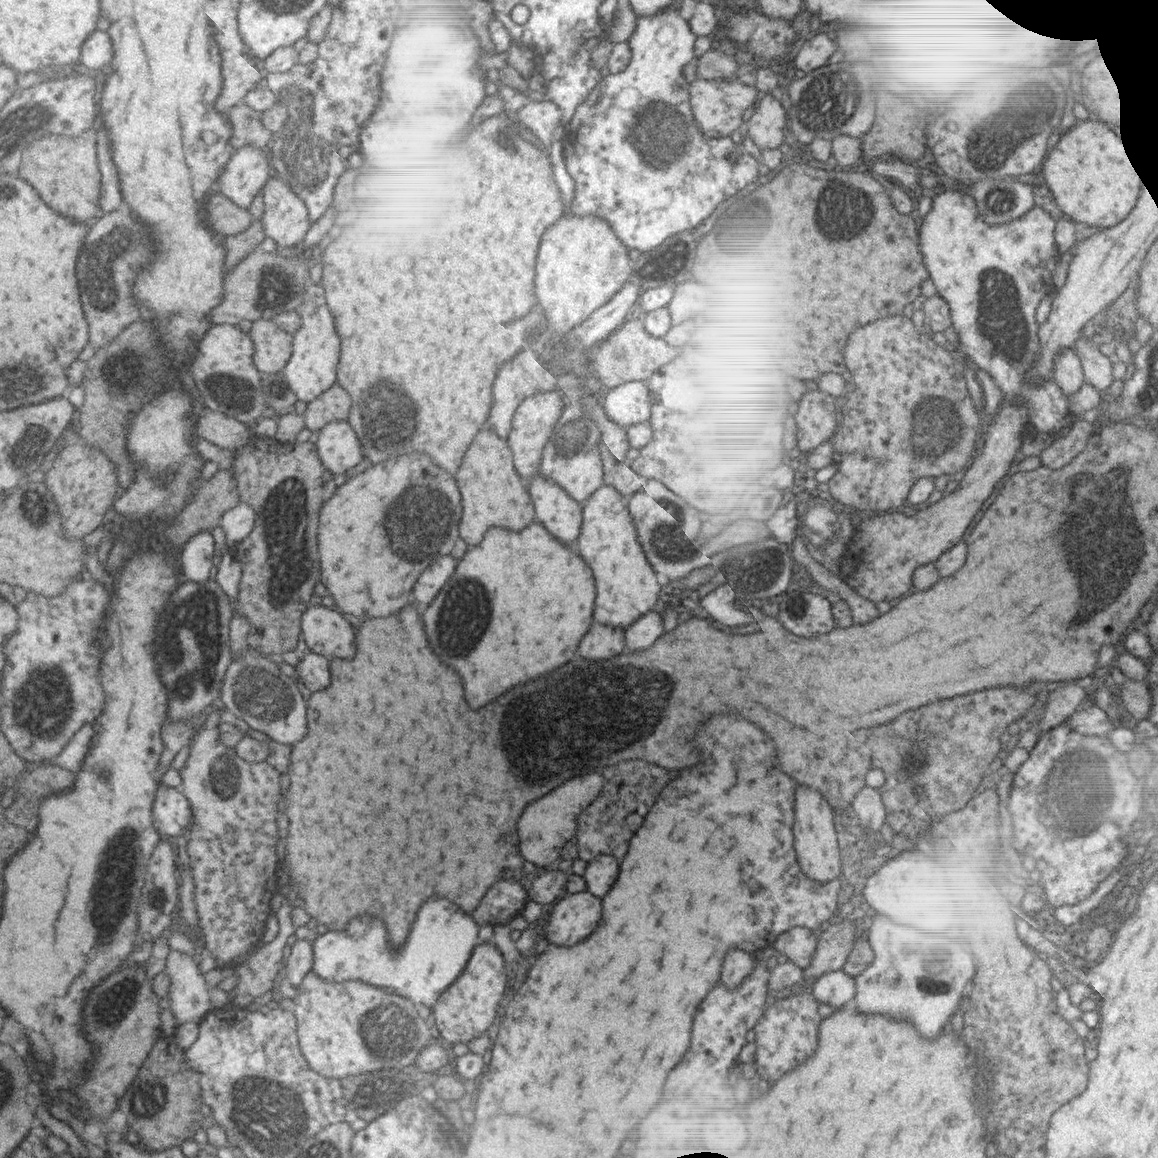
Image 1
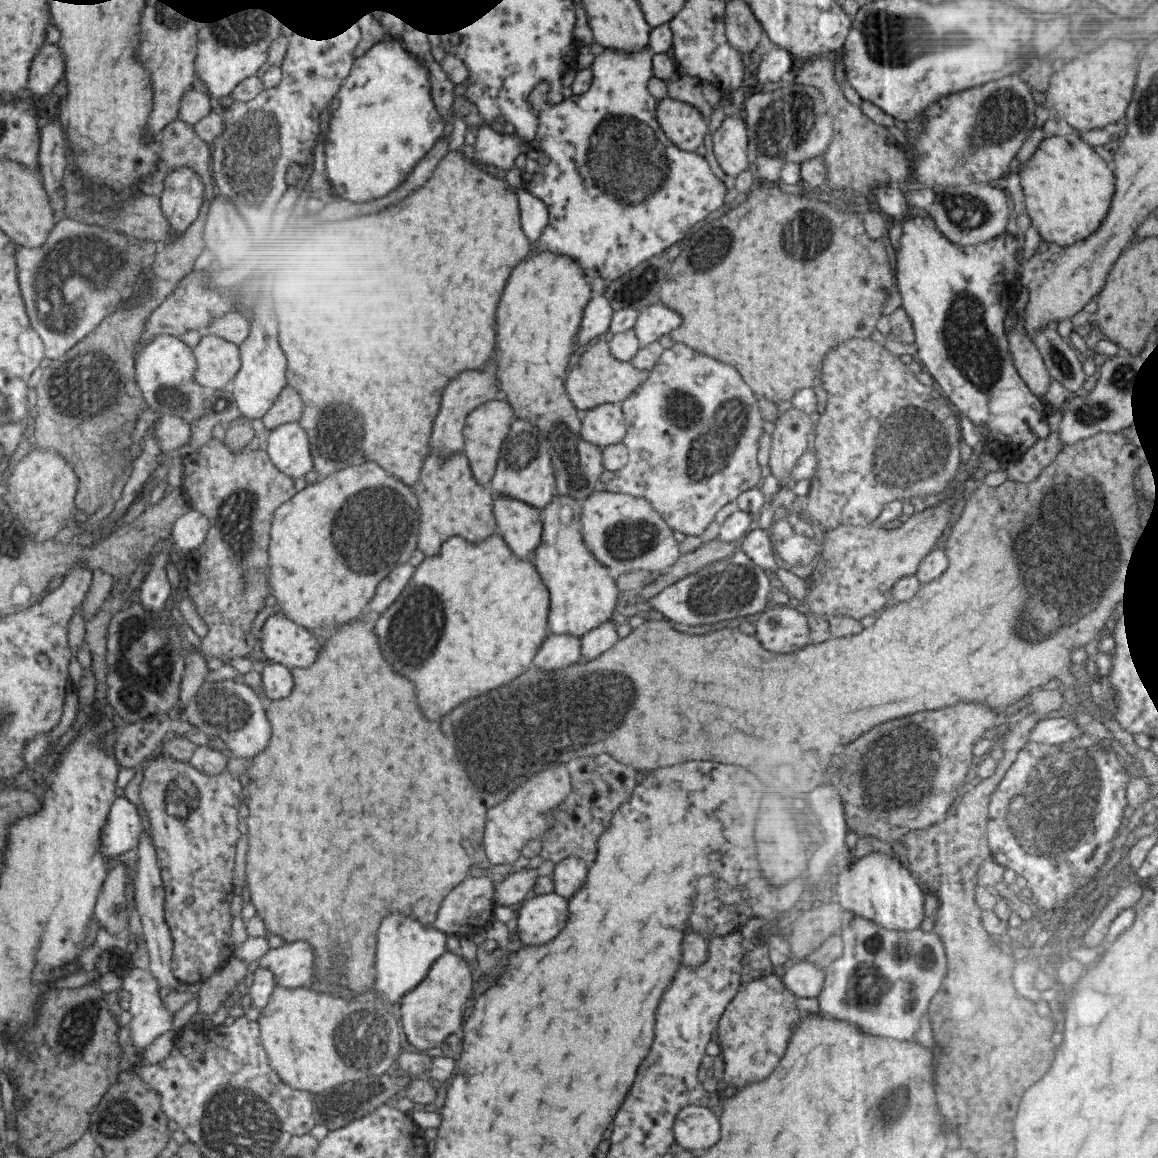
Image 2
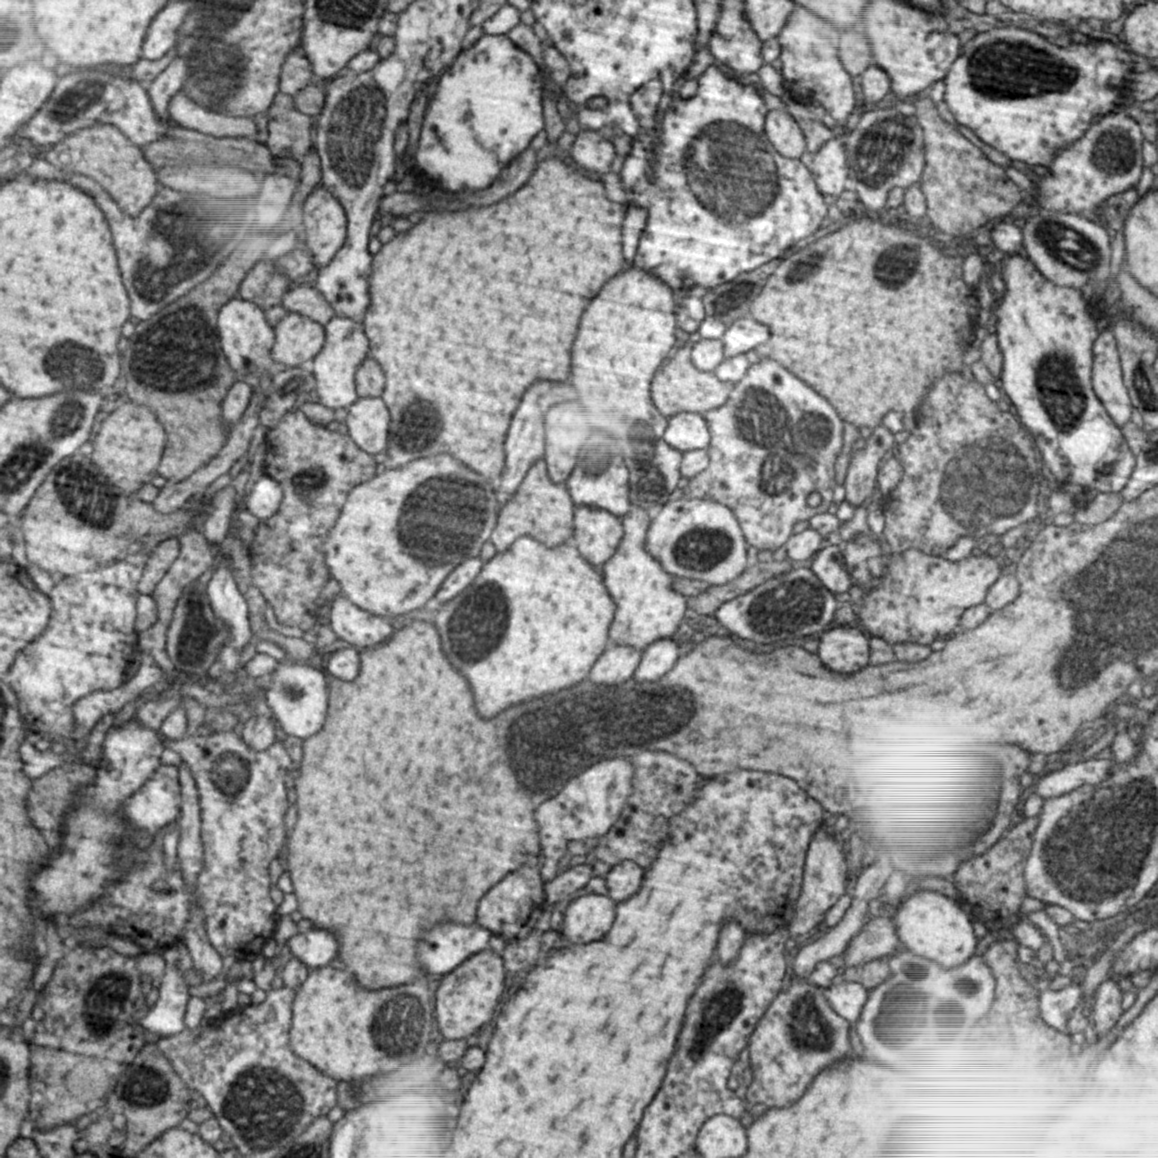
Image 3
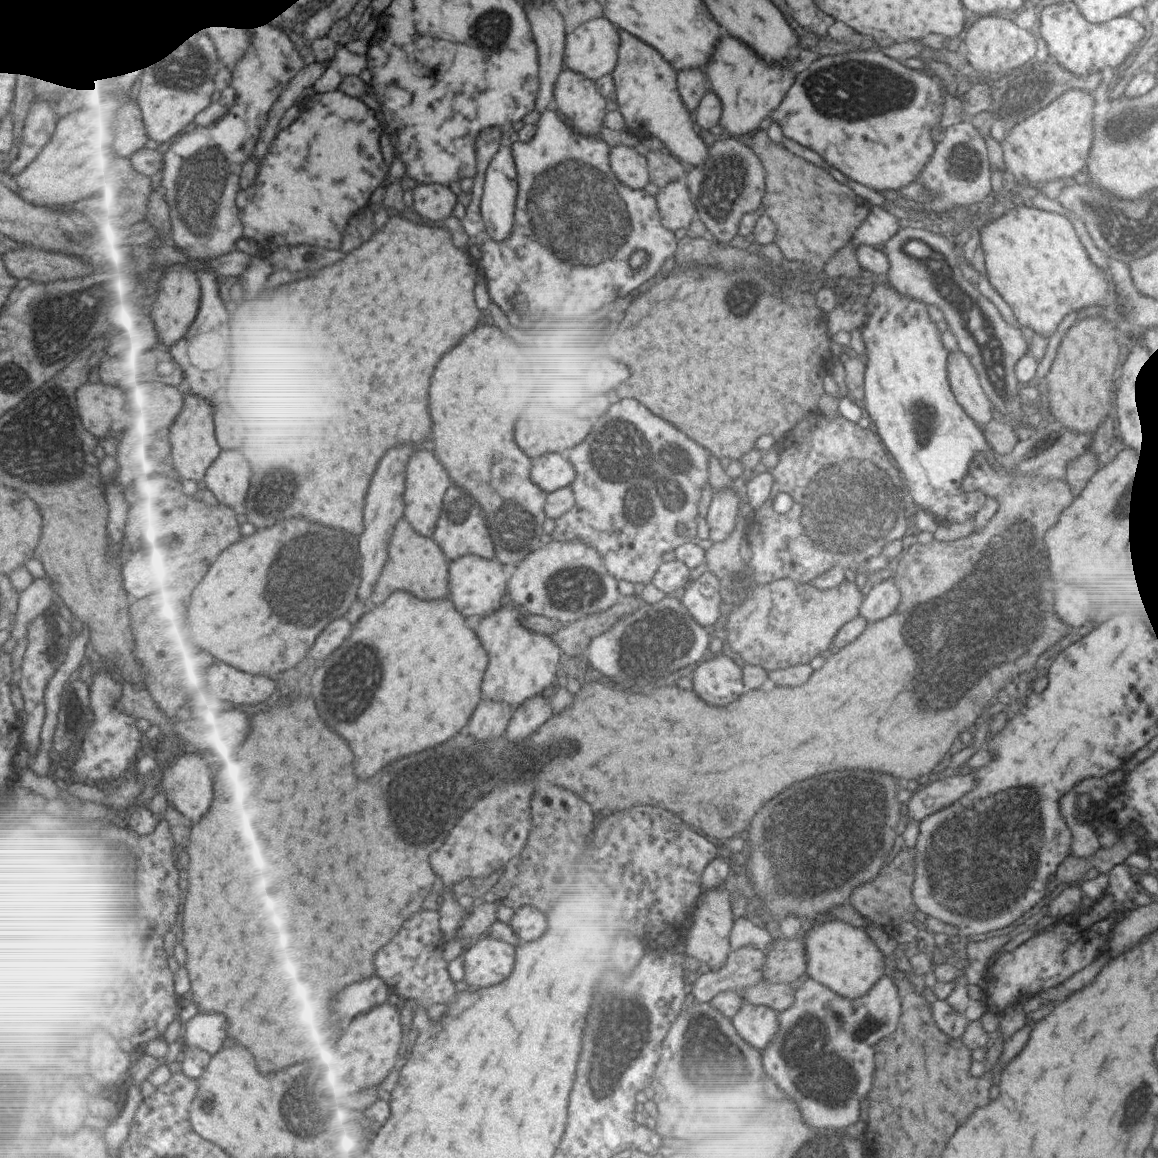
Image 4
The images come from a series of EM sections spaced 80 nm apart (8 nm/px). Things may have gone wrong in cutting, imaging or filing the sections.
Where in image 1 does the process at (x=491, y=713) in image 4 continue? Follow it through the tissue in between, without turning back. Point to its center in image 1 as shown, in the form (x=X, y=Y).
(x=602, y=643)

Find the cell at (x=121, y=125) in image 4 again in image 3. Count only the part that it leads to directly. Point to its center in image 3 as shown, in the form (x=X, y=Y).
(x=298, y=73)

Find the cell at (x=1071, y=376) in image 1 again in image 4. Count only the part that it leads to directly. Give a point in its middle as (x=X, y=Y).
(x=962, y=377)

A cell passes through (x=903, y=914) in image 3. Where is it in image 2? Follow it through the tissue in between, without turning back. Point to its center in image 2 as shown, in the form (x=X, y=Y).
(x=879, y=888)

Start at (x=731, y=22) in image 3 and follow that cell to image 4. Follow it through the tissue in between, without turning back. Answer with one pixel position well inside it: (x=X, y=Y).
(x=577, y=99)

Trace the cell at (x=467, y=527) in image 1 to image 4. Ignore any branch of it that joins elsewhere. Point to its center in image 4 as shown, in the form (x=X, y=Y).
(x=415, y=563)

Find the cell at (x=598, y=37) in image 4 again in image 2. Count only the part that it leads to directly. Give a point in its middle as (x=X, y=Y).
(x=659, y=0)

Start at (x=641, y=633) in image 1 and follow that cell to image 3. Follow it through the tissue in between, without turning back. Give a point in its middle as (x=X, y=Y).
(x=657, y=660)

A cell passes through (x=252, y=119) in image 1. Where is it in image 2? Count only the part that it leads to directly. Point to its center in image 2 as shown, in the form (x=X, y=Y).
(x=181, y=147)

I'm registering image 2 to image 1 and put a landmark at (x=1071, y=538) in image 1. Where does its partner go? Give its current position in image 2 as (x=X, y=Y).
(x=1049, y=548)

